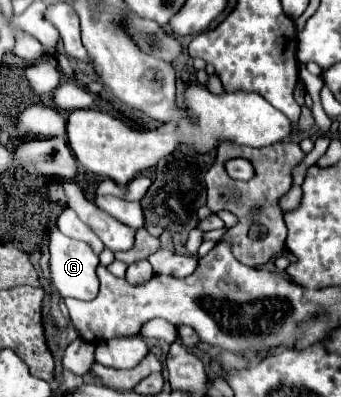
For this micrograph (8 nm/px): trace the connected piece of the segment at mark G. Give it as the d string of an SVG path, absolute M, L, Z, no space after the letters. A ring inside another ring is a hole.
M57 226L51 229L49 236L49 265L51 265L53 285L59 289L61 297L75 297L75 299L81 299L81 301L95 299L97 293L99 293L99 279L95 275L95 267L99 265L99 257L83 241L65 237Z

